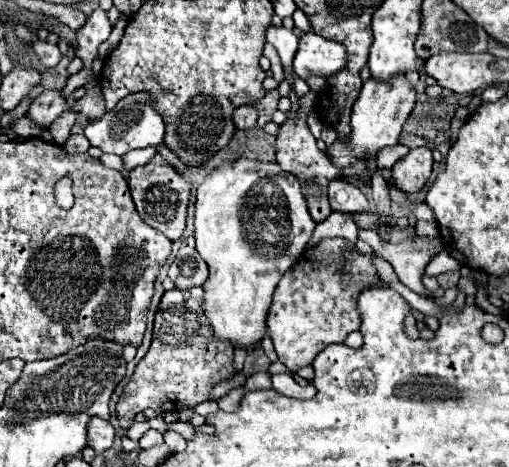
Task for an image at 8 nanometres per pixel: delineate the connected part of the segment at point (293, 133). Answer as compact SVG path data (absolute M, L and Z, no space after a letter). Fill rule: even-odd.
M310 92L306 98L300 98L300 112L296 116L296 120L292 122L290 118L286 120L286 124L280 126L280 134L276 136L276 164L296 176L300 180L300 188L302 188L302 194L306 198L306 204L308 204L308 212L310 216L316 220L316 222L322 222L330 216L332 208L328 204L328 184L336 178L340 178L340 170L330 162L330 158L318 150L316 146L316 138L312 136L312 132L308 130L308 124L306 124L306 116L310 114L310 110L314 108L314 98L316 94Z

